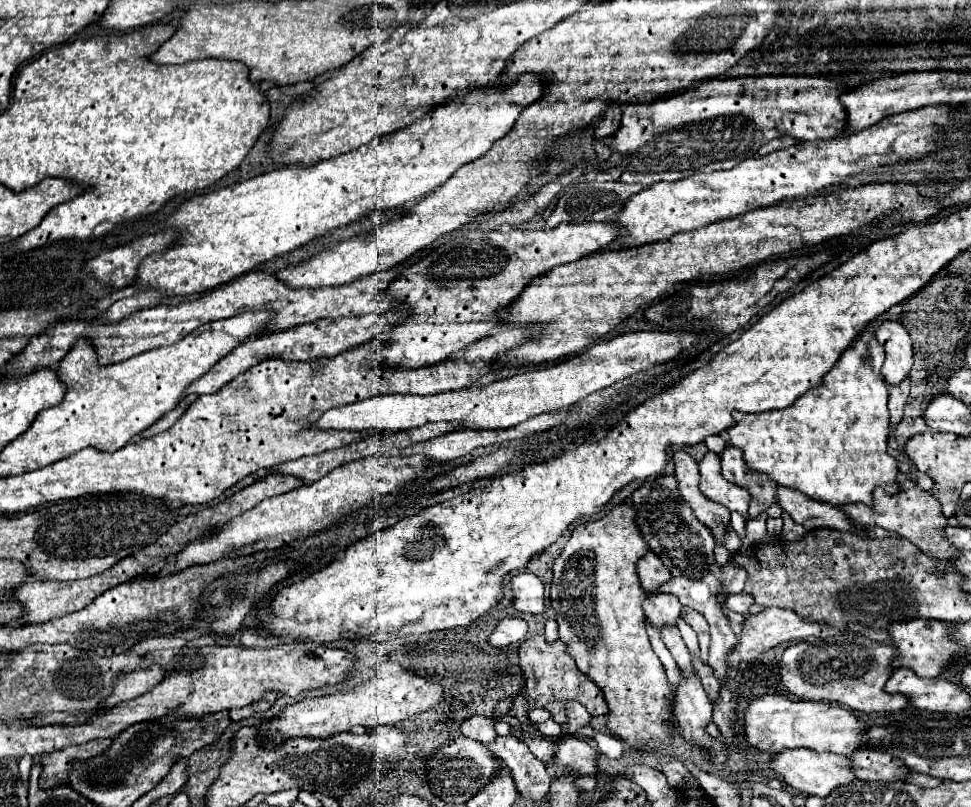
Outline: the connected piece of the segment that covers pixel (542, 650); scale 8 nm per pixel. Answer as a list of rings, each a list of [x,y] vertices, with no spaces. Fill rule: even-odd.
[[[538,633],[522,641],[520,643],[520,665],[526,677],[524,695],[528,695],[528,703],[532,707],[548,709],[552,713],[552,719],[558,721],[560,725],[568,723],[568,715],[564,709],[564,701],[568,699],[582,703],[592,717],[606,713],[606,701],[602,699],[602,691],[598,691],[598,687],[594,687],[594,683],[590,683],[590,679],[586,679],[586,675],[578,671],[578,667],[574,667],[574,659],[566,655],[566,647],[562,647],[562,641],[548,645],[544,639],[544,633]]]

